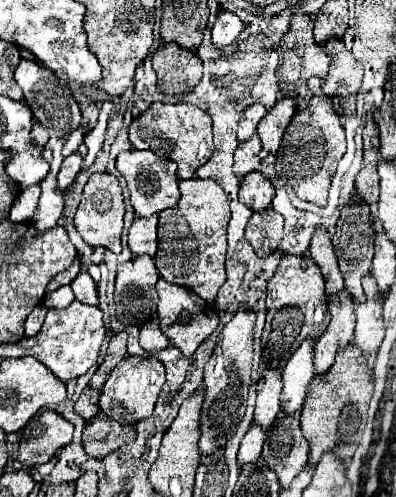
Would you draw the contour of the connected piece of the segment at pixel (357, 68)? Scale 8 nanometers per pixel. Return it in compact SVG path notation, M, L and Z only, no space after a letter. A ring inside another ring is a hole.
M330 37L324 43L324 51L330 57L330 73L322 83L322 91L332 99L338 117L354 117L362 83L362 65L336 37Z

